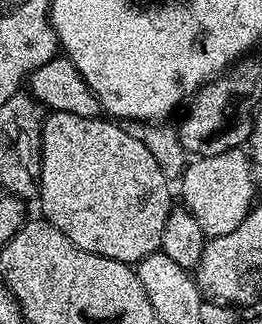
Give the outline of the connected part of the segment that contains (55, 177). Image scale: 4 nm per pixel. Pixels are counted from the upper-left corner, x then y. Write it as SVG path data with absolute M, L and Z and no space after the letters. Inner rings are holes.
M58 110L46 113L43 132L41 133L41 192L39 203L44 221L50 222L67 240L74 242L79 248L87 252L95 252L99 256L107 256L111 260L136 264L147 256L158 253L161 248L161 237L163 236L163 224L167 224L167 216L171 209L169 203L169 188L171 182L164 178L162 169L159 168L158 161L151 156L145 144L141 140L135 140L123 130L120 124L110 120L105 116L88 118L87 116L75 116L71 112L59 112Z

